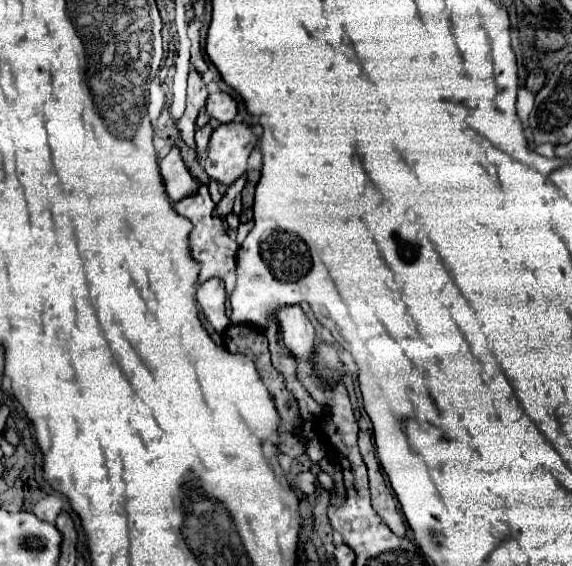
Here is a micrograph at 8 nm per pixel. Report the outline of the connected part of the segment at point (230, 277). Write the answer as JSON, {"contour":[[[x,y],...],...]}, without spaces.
{"contour":[[[201,185],[197,189],[197,193],[177,201],[173,207],[175,207],[175,211],[179,215],[187,217],[195,225],[195,231],[191,231],[191,253],[201,263],[199,283],[203,283],[203,281],[207,281],[211,277],[219,277],[219,279],[225,281],[227,293],[231,293],[233,287],[235,287],[235,253],[237,253],[239,245],[233,239],[229,239],[223,219],[215,215],[215,203],[211,201],[207,185]]]}

